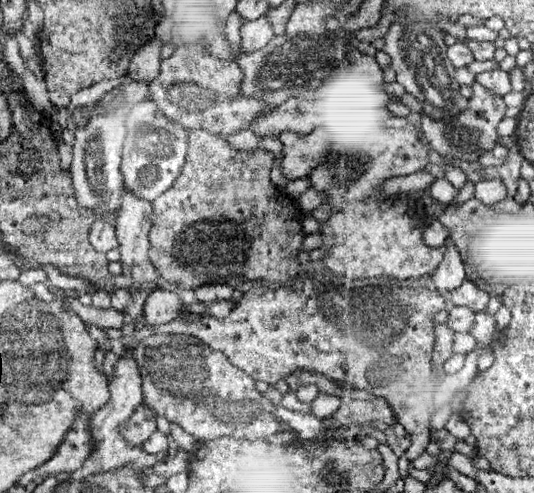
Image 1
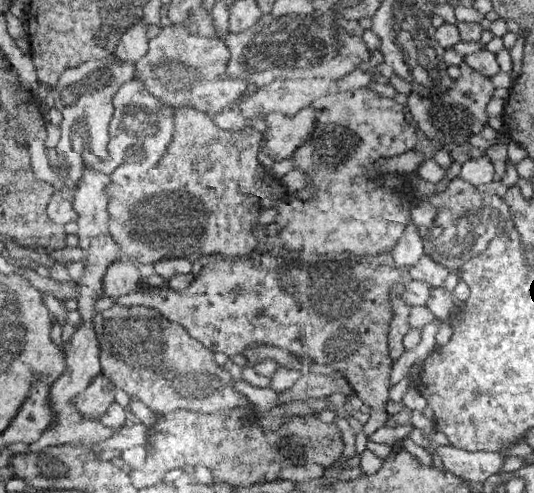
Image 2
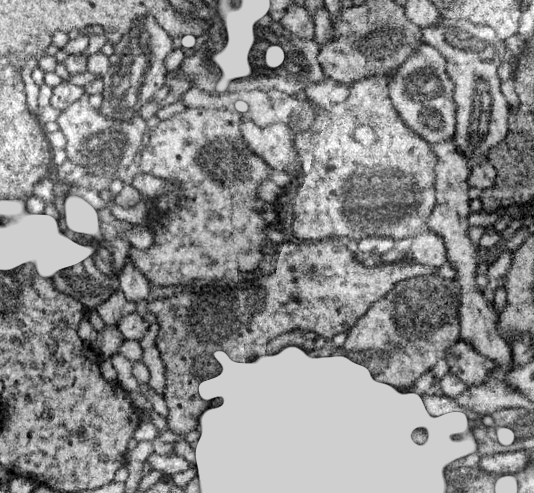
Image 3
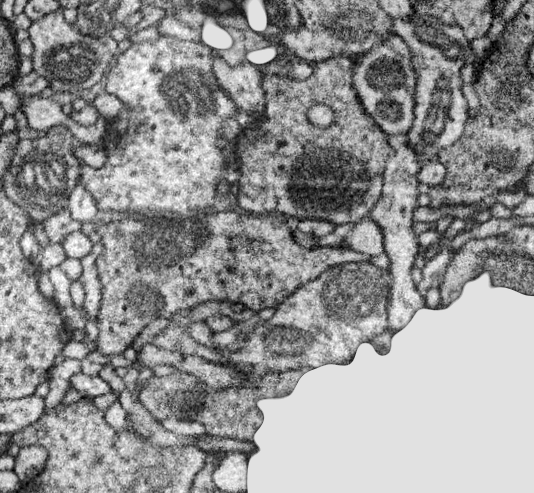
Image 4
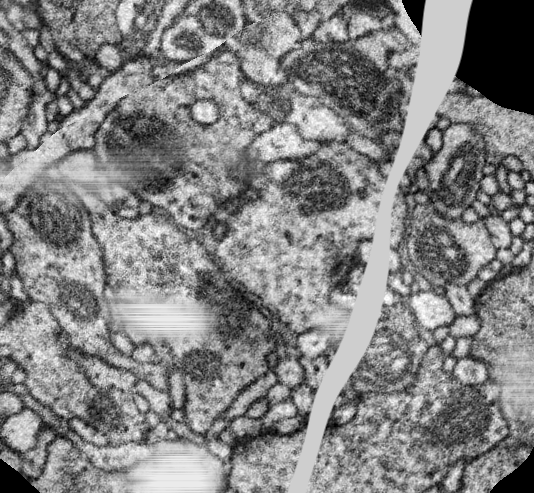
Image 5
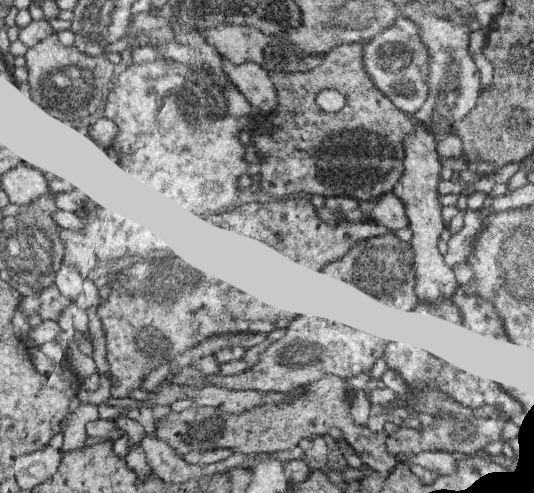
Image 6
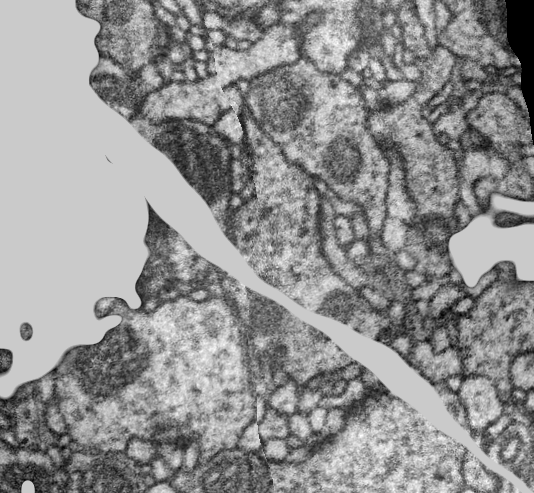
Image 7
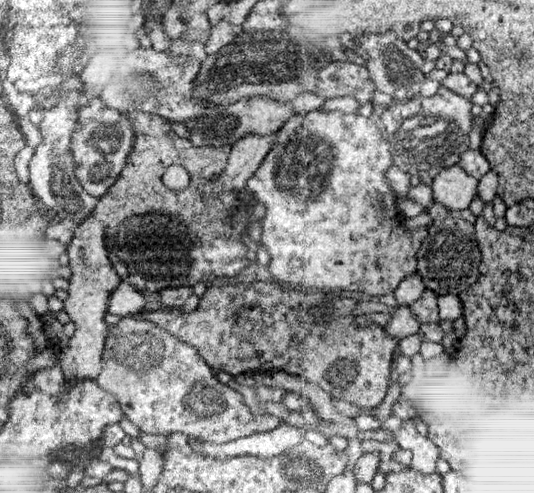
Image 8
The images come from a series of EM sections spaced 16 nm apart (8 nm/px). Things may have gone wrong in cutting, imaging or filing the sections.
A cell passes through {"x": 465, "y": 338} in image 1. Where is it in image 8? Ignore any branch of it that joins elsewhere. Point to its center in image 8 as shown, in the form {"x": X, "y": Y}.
{"x": 408, "y": 347}

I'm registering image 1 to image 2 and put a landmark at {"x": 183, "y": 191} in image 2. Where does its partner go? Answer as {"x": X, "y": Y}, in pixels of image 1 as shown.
{"x": 224, "y": 218}

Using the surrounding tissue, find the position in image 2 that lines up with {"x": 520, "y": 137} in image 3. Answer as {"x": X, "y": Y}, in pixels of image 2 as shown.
{"x": 19, "y": 178}

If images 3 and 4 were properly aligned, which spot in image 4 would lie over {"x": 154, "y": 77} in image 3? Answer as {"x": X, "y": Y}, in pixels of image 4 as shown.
{"x": 131, "y": 0}

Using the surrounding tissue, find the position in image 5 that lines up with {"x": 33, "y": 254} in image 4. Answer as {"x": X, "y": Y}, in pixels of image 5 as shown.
{"x": 336, "y": 416}

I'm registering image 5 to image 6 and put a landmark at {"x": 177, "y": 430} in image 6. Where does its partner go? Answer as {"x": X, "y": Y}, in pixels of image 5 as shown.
{"x": 128, "y": 425}

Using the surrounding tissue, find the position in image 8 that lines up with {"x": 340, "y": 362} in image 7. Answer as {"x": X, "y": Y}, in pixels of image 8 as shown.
{"x": 382, "y": 381}

